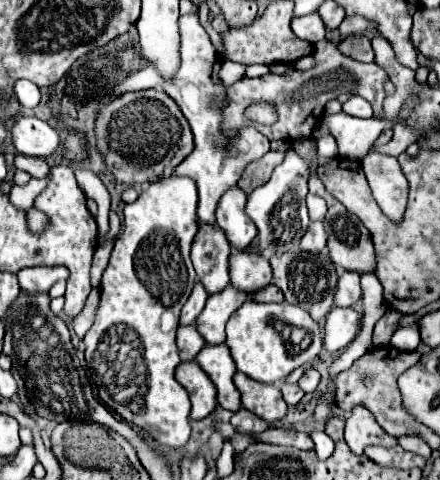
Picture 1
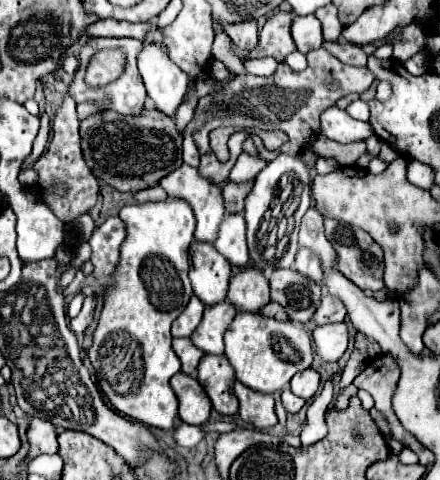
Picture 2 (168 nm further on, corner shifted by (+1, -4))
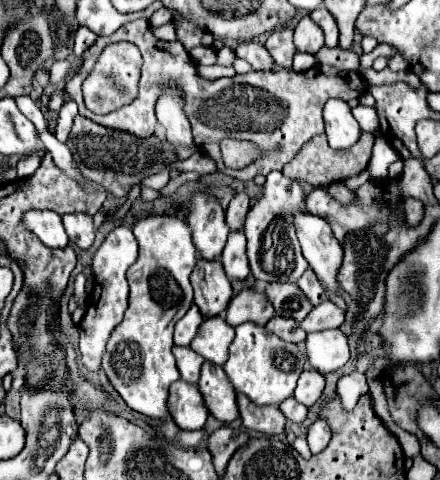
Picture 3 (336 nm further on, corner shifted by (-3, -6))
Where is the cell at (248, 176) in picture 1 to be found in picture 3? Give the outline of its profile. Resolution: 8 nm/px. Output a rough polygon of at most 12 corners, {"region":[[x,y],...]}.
{"region":[[236,194],[226,208],[230,230],[242,230],[250,208],[246,194]]}

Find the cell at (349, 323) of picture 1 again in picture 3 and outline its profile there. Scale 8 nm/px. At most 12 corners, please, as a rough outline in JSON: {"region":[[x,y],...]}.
{"region":[[338,328],[312,332],[306,358],[322,374],[350,358]]}

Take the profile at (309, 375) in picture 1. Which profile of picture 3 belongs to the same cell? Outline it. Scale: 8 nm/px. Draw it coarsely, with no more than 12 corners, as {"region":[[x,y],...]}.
{"region":[[316,370],[300,374],[294,398],[312,406],[324,390],[324,376]]}

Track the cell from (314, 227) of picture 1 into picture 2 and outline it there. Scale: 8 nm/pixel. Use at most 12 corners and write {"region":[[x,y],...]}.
{"region":[[308,248],[298,250],[294,270],[322,282],[320,258]]}

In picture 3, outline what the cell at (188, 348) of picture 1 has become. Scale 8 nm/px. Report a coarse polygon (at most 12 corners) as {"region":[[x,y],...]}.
{"region":[[174,346],[172,354],[180,378],[198,384],[204,362],[188,346]]}

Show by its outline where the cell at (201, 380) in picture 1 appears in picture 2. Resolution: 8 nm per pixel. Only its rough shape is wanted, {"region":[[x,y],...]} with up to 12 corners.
{"region":[[184,372],[170,380],[180,418],[202,426],[210,418],[210,398]]}

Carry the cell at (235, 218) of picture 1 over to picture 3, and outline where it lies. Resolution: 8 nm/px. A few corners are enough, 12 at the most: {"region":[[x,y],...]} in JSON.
{"region":[[230,232],[220,256],[230,280],[250,274],[244,232]]}

